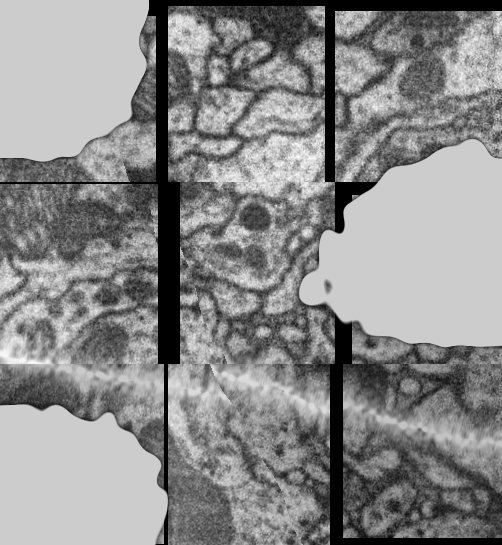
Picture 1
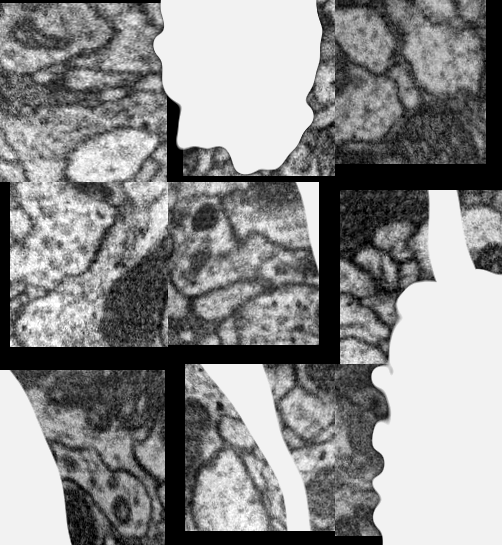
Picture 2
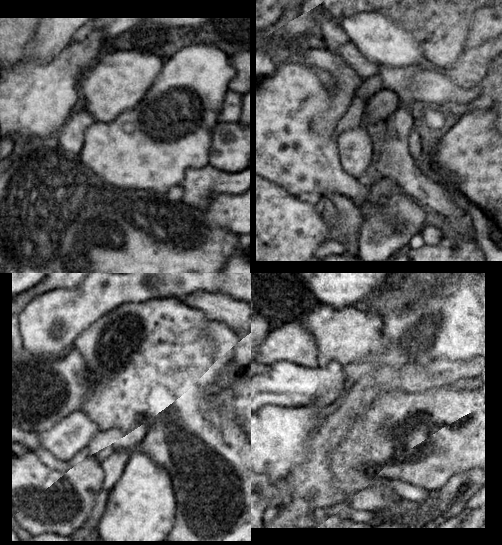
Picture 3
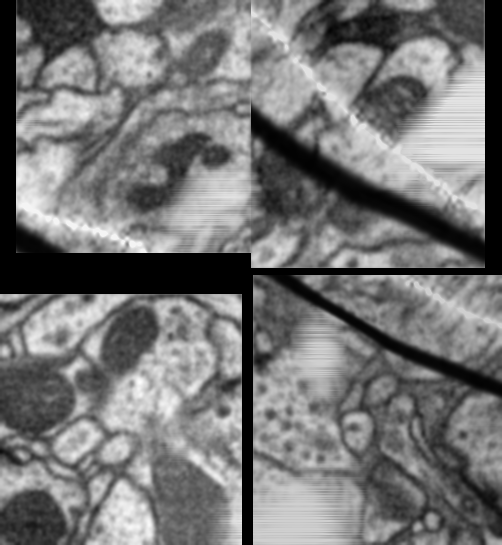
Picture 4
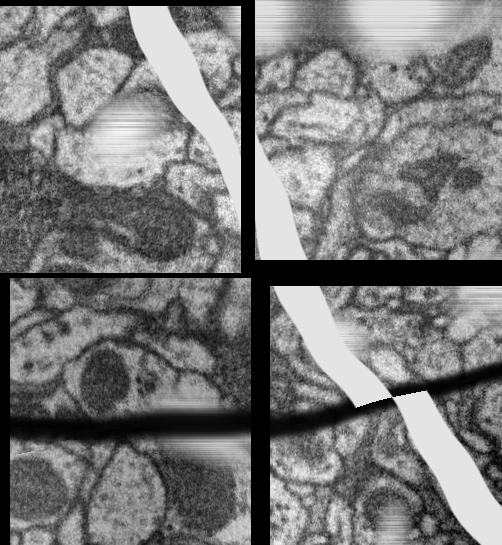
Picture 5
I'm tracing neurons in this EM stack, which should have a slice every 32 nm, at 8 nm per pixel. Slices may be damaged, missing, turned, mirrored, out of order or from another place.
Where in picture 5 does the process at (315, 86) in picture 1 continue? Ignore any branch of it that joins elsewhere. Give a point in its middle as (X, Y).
(394, 68)

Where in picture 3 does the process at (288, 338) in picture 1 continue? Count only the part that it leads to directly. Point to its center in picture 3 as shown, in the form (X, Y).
(324, 59)

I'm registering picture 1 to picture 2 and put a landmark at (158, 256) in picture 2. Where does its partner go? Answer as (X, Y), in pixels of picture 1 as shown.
(175, 463)

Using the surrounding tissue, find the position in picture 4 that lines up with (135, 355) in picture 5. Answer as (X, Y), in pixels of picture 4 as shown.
(168, 304)

